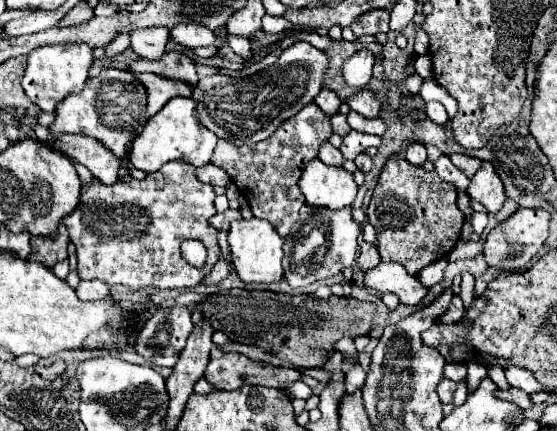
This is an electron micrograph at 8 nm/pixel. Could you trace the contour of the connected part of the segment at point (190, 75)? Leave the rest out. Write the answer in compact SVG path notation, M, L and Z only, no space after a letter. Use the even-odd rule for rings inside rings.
M173 51L173 53L165 53L161 57L161 61L147 61L147 59L139 59L135 61L131 67L131 71L135 73L157 73L161 77L167 77L167 79L177 79L177 81L183 81L183 83L189 83L191 87L197 85L197 71L195 71L195 65L193 61L179 53L179 51Z

